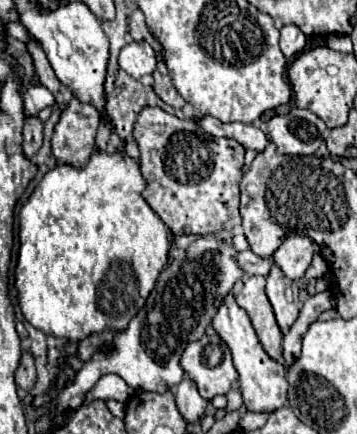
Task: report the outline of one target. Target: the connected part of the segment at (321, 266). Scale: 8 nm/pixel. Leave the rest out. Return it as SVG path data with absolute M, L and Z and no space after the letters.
M319 252L315 253L311 265L304 274L303 280L305 284L311 279L322 278L329 270L328 263L325 262Z

